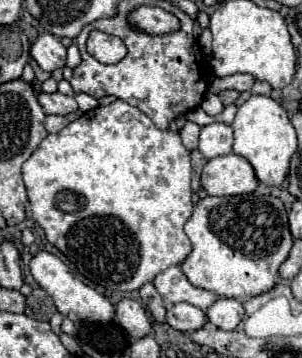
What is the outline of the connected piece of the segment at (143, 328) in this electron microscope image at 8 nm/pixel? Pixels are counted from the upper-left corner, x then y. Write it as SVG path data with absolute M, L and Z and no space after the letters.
M125 298L117 304L117 322L135 340L151 334L151 320L149 320L145 308L137 300Z

